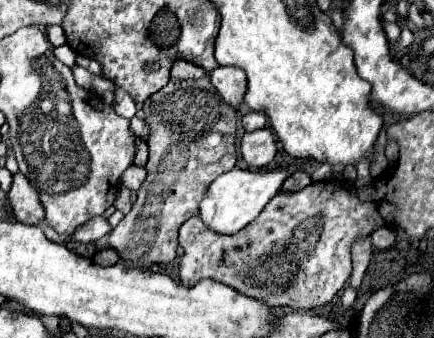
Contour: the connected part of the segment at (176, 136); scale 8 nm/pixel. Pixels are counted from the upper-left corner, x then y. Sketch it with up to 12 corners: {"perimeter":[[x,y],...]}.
{"perimeter":[[209,76],[145,100],[147,178],[109,236],[127,268],[171,264],[179,226],[235,166]]}

